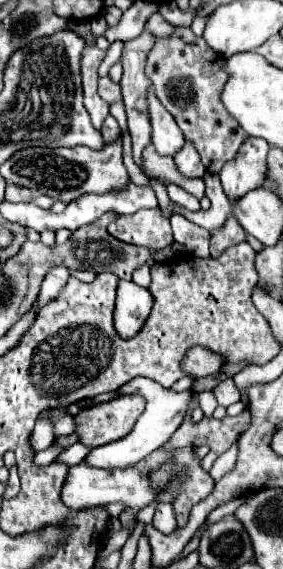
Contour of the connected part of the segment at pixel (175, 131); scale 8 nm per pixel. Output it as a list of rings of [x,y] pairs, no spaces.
[[[148,89],[148,115],[152,123],[152,143],[160,155],[174,155],[184,145],[184,135],[180,135],[180,127],[176,127],[176,121],[168,111],[164,111],[164,105],[160,99],[154,97],[154,91]]]

